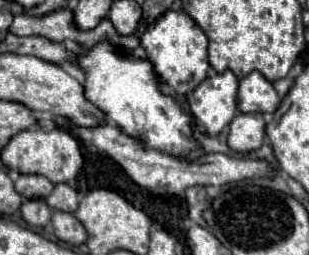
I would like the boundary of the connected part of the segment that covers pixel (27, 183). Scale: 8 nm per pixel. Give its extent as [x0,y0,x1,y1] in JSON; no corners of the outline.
[16,175,54,199]

